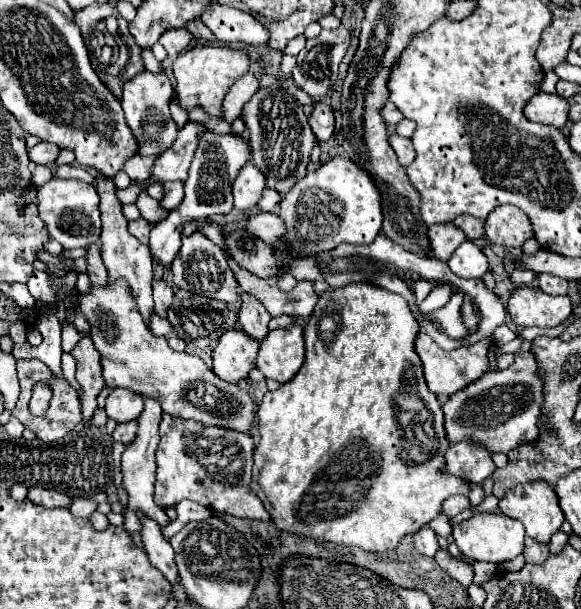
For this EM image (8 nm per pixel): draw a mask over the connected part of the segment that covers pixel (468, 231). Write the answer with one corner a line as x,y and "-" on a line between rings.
460,214
460,216
456,216
452,220
452,224
458,226
460,230
464,230
468,240
478,240
478,238
484,236
484,220
480,220
480,218
472,218
468,214

